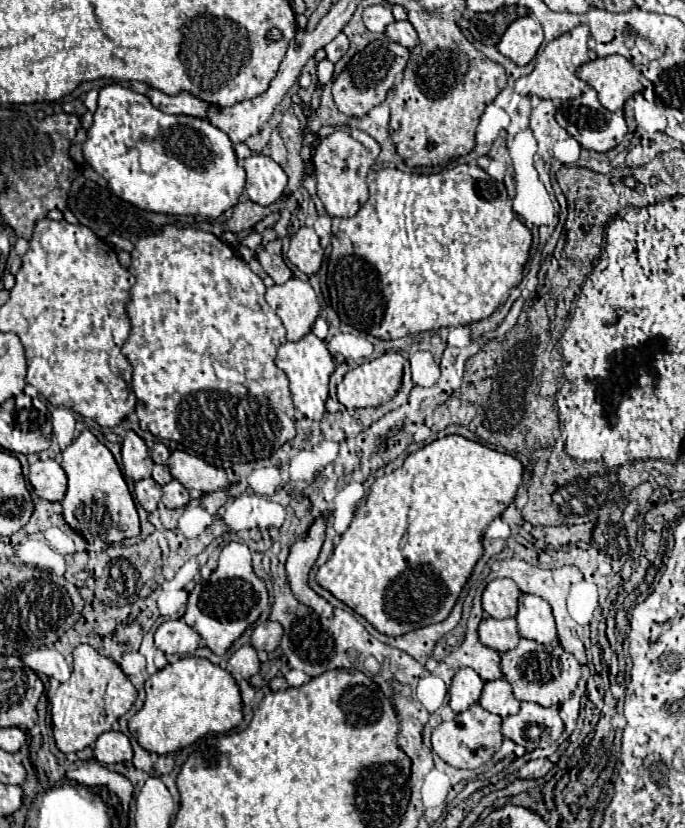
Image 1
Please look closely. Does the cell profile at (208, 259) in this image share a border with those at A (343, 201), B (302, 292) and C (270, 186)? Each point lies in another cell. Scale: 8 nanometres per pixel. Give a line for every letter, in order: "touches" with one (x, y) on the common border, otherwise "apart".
A: apart
B: touches (276, 314)
C: apart

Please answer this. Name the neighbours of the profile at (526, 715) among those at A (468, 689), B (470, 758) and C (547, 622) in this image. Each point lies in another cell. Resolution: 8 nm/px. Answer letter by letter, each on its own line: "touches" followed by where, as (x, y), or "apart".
A: apart
B: touches (501, 728)
C: apart

